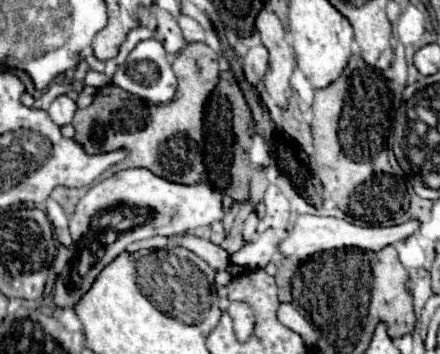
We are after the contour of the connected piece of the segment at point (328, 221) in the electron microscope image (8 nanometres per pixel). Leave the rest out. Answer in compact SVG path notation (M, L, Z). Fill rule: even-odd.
M300 216L294 224L294 230L278 244L278 252L282 256L288 258L296 258L296 260L304 260L306 256L314 254L314 252L324 252L324 250L334 250L334 248L346 248L346 246L358 246L362 250L382 250L388 244L406 240L408 236L412 236L416 230L420 228L420 222L408 220L404 224L398 226L356 226L348 220L342 218L332 218L332 216Z

